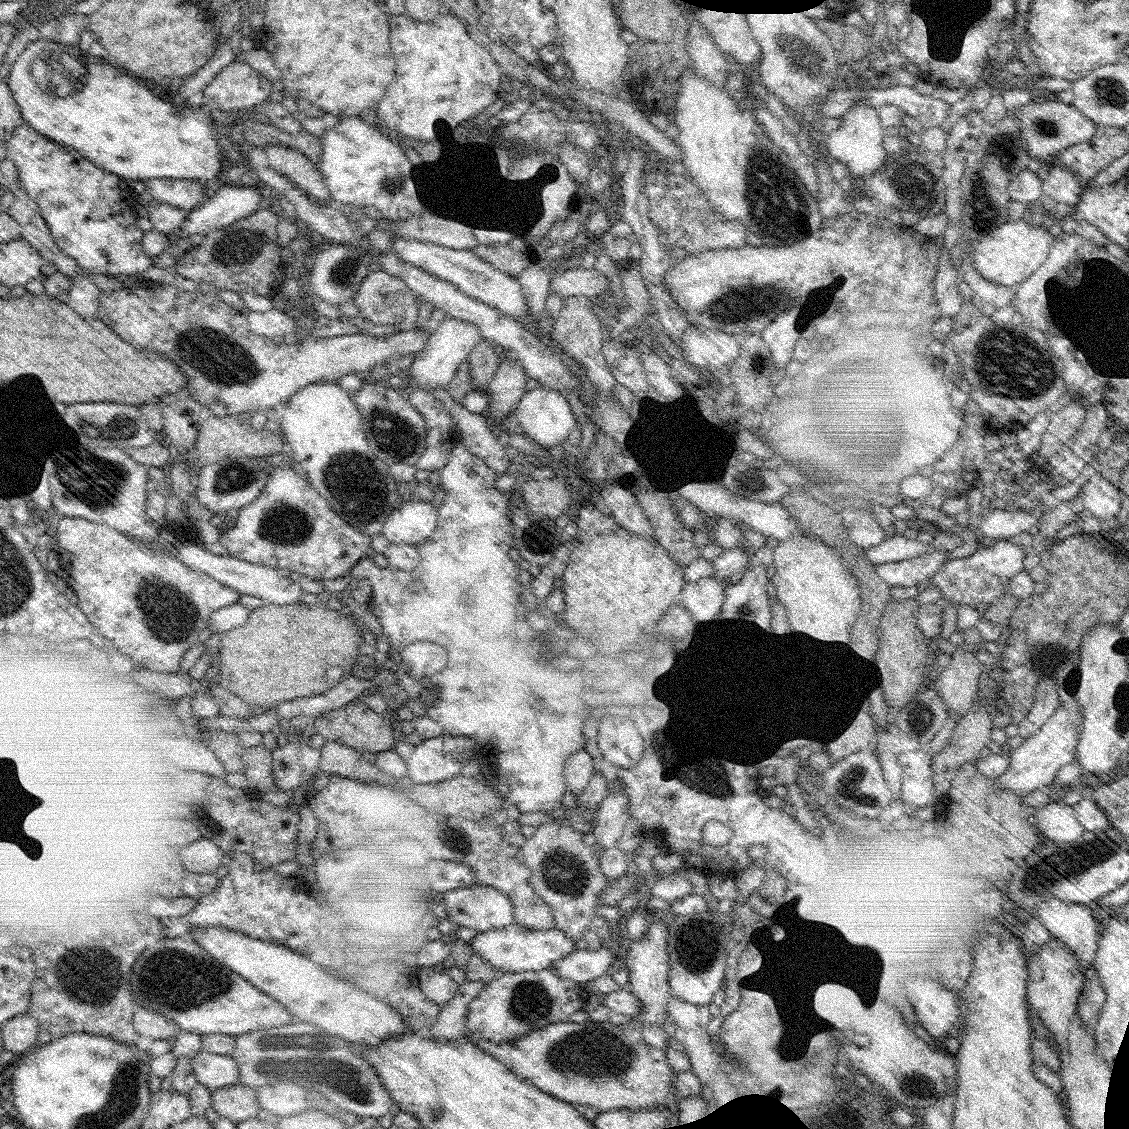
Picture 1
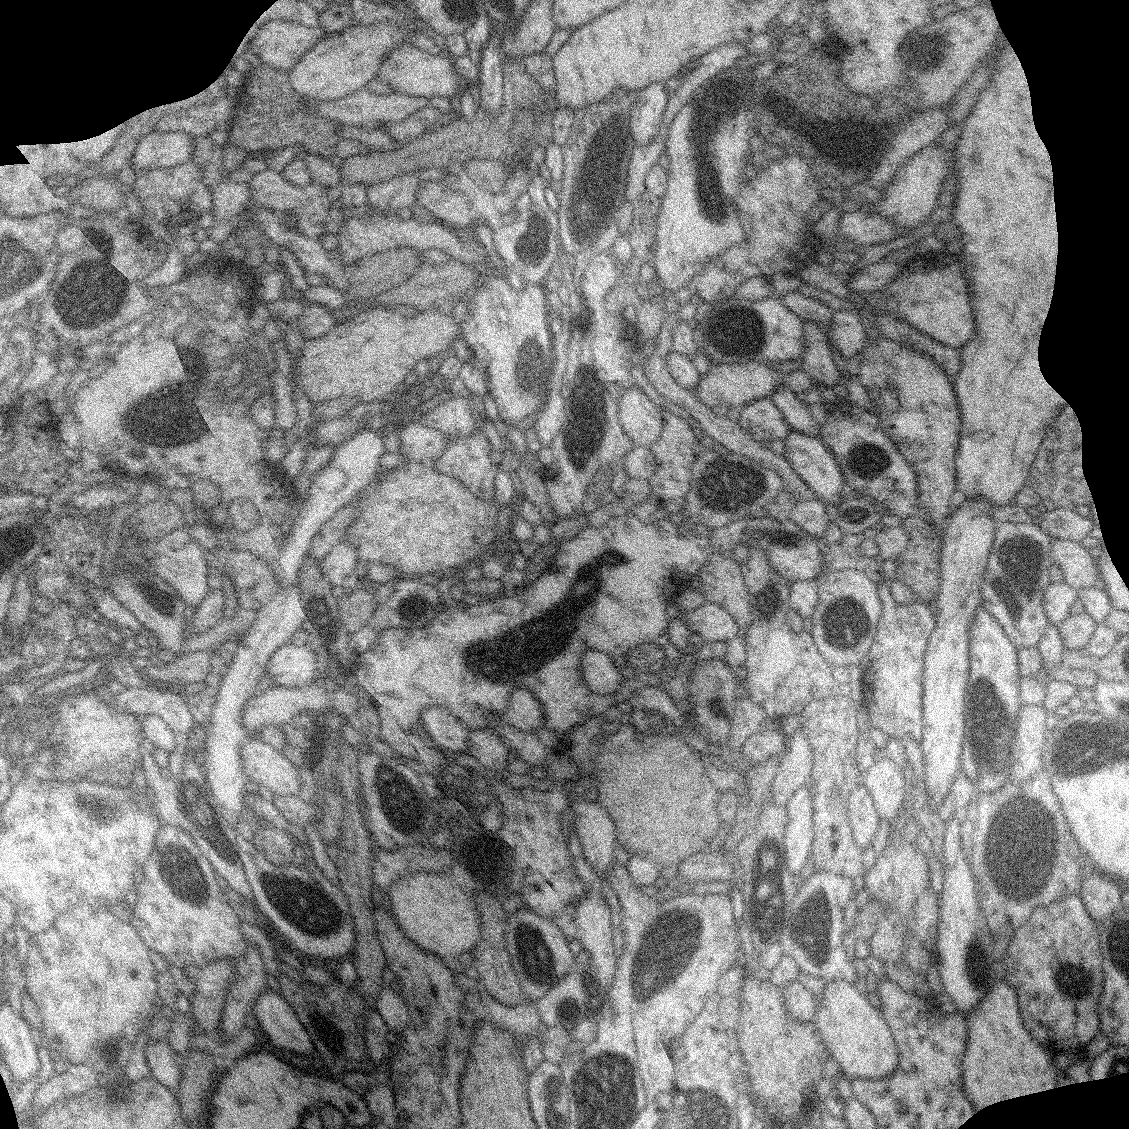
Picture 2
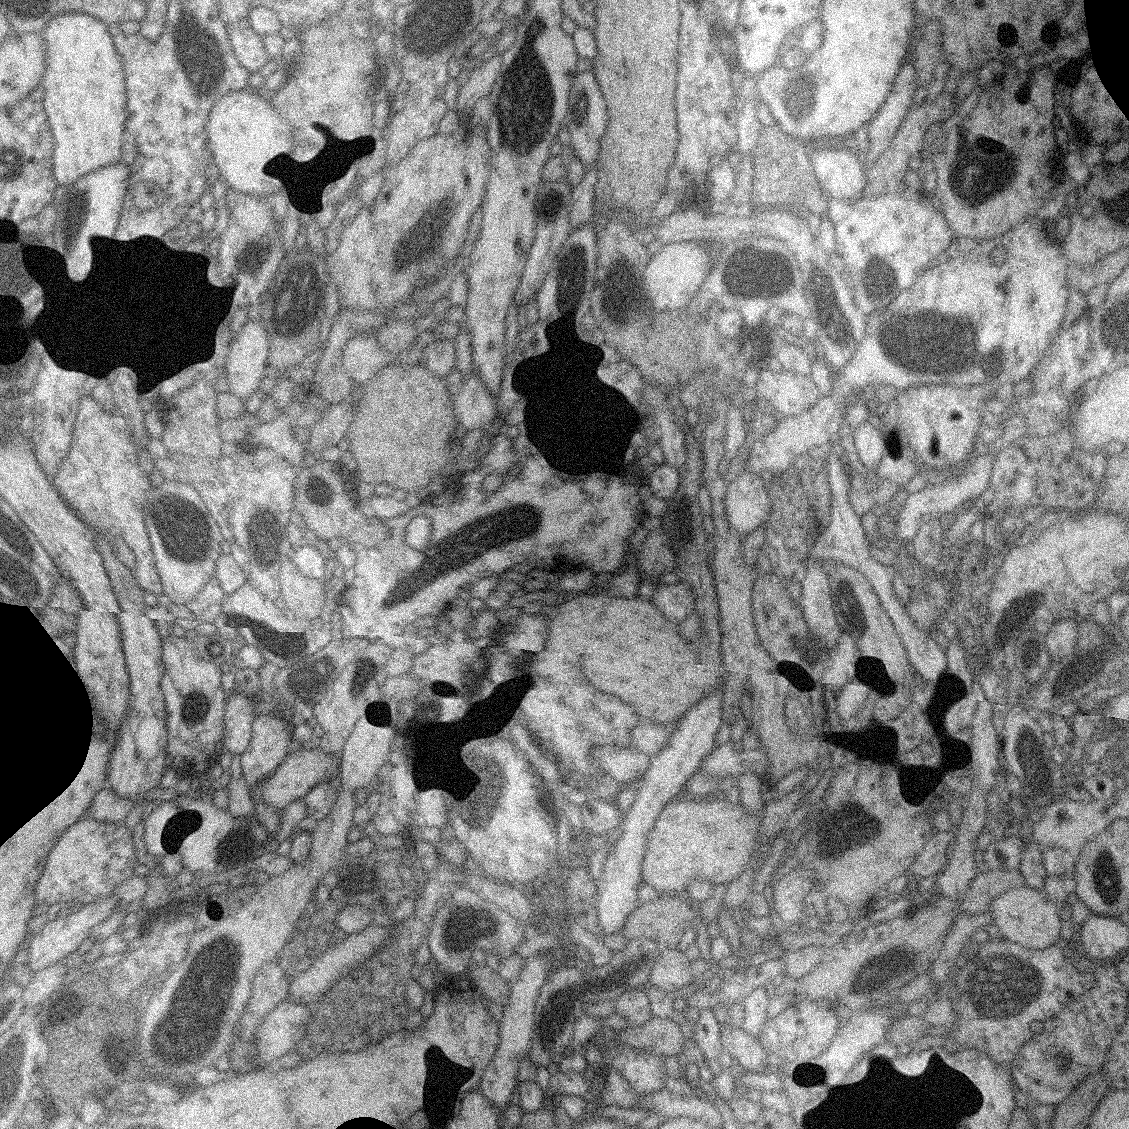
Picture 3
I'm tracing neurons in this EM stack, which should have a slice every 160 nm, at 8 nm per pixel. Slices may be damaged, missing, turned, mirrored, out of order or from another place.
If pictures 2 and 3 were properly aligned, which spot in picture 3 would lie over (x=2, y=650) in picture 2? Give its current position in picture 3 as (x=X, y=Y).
(x=981, y=547)

